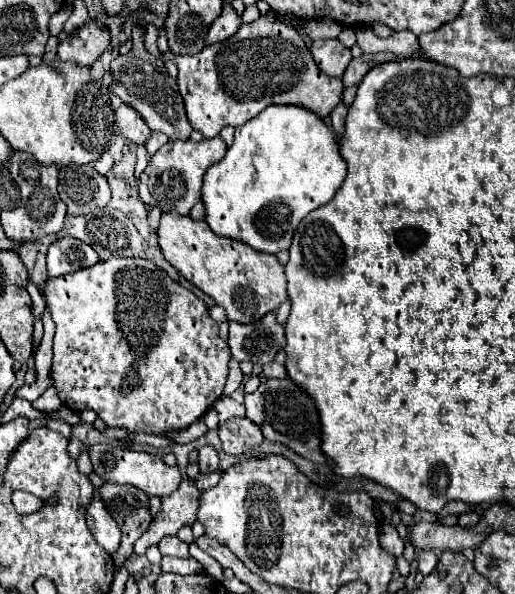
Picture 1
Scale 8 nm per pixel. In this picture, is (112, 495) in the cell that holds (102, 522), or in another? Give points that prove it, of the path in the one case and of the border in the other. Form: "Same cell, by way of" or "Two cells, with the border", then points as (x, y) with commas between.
Two cells, with the border (97, 491), (100, 494), (100, 499), (103, 499), (104, 507), (107, 507), (109, 514), (121, 527), (121, 541), (117, 551), (112, 555)

